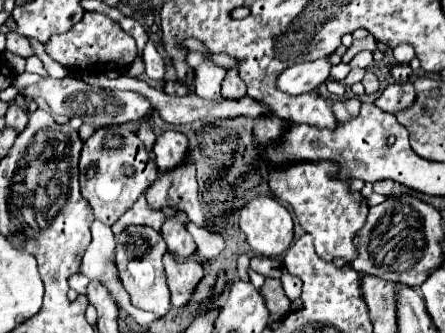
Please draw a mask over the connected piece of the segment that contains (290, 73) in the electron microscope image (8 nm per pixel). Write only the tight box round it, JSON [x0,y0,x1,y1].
[277,59,331,95]

